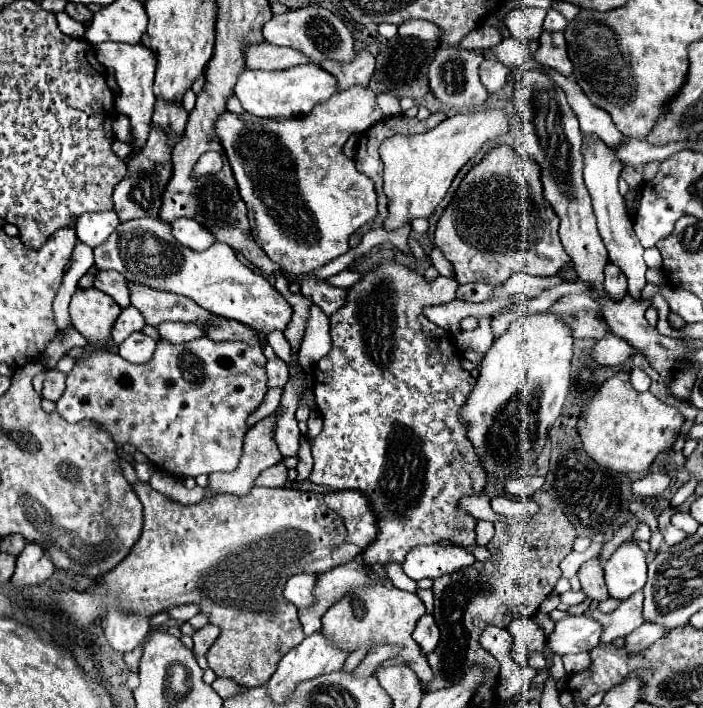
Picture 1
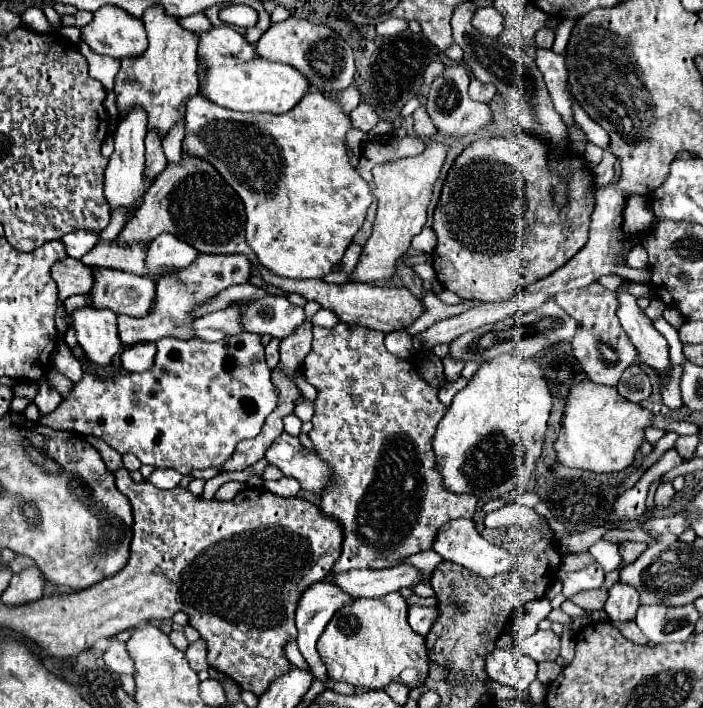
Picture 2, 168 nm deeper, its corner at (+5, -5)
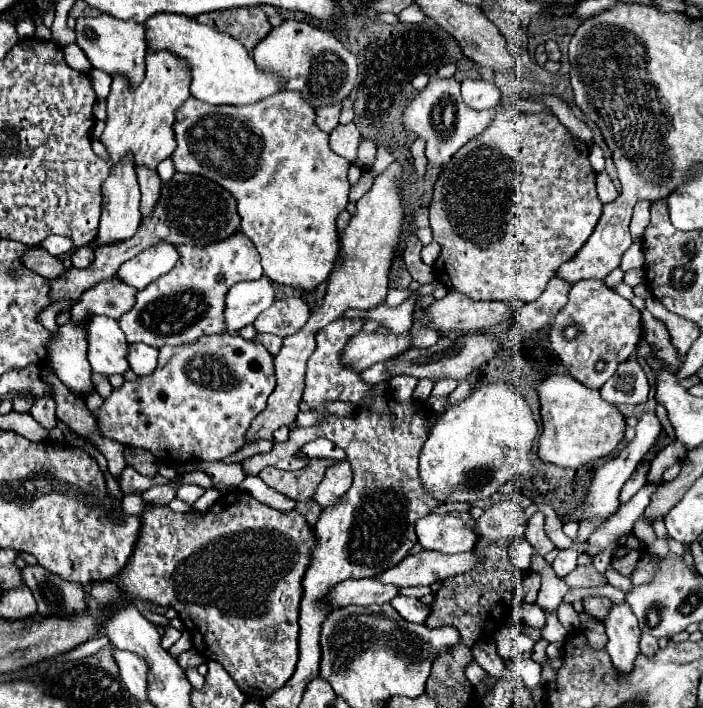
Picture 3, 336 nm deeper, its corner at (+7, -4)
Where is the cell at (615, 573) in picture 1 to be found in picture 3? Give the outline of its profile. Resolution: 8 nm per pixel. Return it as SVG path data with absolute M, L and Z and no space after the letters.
M614 604L610 616L604 620L608 644L606 650L610 654L612 666L618 676L626 676L634 670L634 660L640 654L638 642L640 642L640 628L636 616L632 616L632 610L628 604Z

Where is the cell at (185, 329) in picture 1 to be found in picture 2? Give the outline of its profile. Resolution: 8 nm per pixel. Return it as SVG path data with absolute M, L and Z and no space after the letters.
M230 305L222 311L204 315L192 323L192 333L202 341L220 341L226 335L242 333L242 323L238 321L238 307Z

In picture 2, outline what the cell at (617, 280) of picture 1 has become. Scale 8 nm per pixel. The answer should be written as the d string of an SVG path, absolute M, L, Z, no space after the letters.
M606 287L574 289L568 293L560 293L556 297L556 303L580 325L580 331L572 341L572 349L582 371L586 371L586 375L598 385L616 385L624 369L636 361L636 349L616 317L618 301L614 297L614 291L608 291Z

